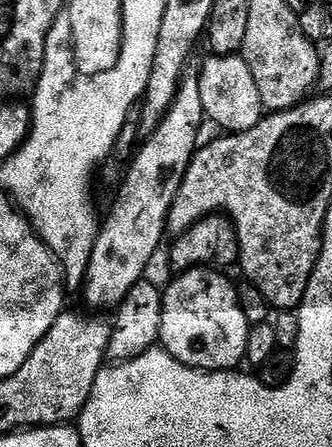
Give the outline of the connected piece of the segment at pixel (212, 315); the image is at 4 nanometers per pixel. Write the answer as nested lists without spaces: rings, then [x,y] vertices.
[[[216,268],[185,270],[163,287],[164,311],[159,345],[182,364],[195,370],[235,371],[248,352],[250,325],[241,302],[240,291]]]

